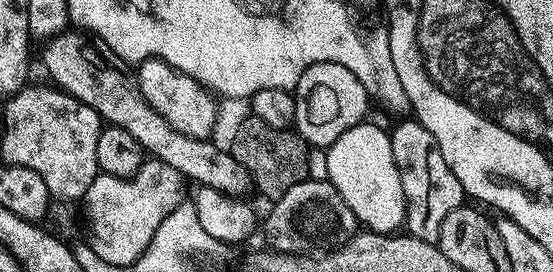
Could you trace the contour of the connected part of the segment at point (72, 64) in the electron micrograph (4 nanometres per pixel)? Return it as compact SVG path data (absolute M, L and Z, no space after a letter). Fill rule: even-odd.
M70 28L66 33L58 34L57 37L47 41L45 46L46 51L42 54L42 62L46 65L47 72L50 73L49 81L57 89L71 94L76 100L91 106L103 123L124 128L124 132L132 132L132 136L136 136L136 140L142 145L142 149L147 155L153 156L159 162L172 164L185 179L190 181L191 178L198 186L216 188L228 196L241 199L245 199L246 193L251 192L252 181L248 168L244 168L244 164L236 161L229 149L222 147L221 150L220 147L213 146L213 141L190 138L187 134L176 132L176 128L172 128L158 112L152 109L148 100L144 100L138 87L135 71L127 63L121 62L108 48L108 44L92 40L91 35Z

